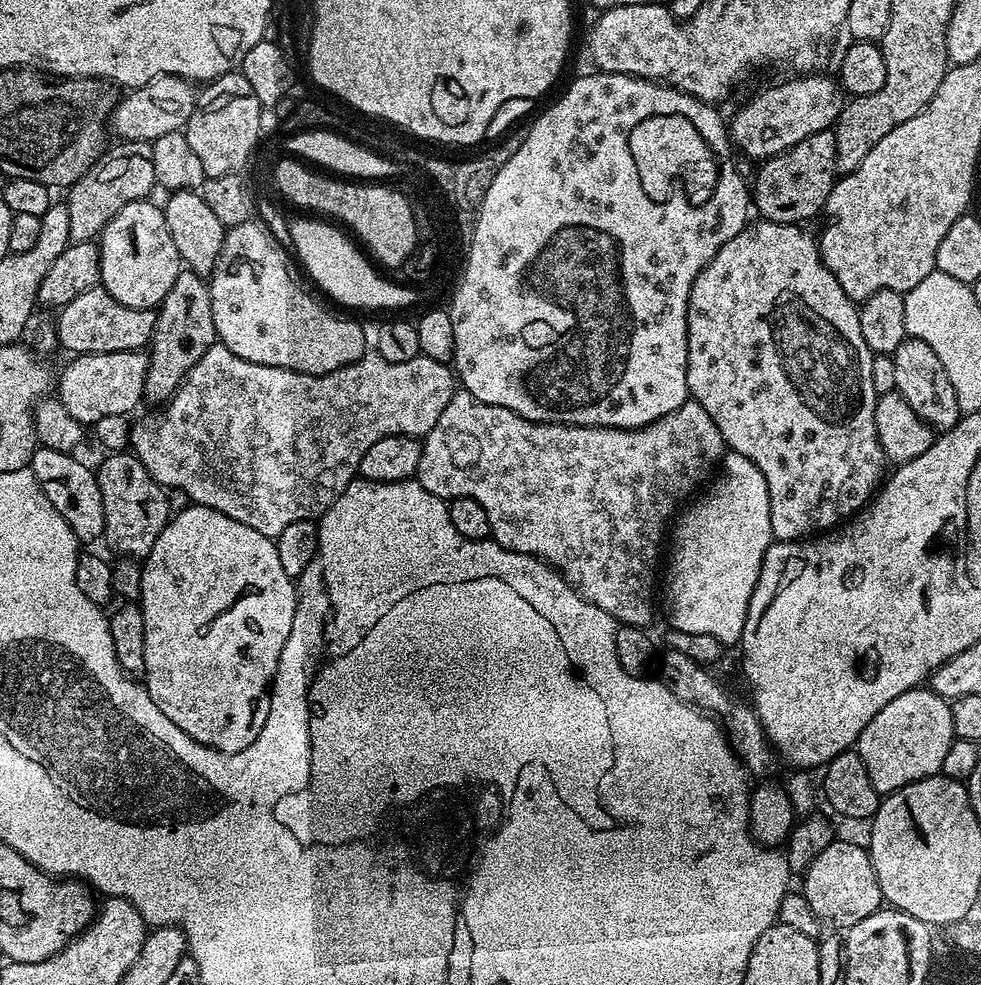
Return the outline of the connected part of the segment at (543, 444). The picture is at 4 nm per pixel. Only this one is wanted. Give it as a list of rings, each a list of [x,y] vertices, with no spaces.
[[[457,390],[446,410],[442,410],[442,418],[423,437],[422,458],[414,478],[445,502],[474,498],[486,510],[486,518],[490,518],[491,539],[507,552],[543,560],[598,610],[606,610],[620,624],[647,629],[656,612],[656,563],[662,560],[660,543],[663,540],[665,543],[670,521],[678,509],[708,475],[713,475],[725,451],[714,418],[691,398],[645,428],[587,428],[535,424],[514,414],[514,410],[478,402],[469,392]]]

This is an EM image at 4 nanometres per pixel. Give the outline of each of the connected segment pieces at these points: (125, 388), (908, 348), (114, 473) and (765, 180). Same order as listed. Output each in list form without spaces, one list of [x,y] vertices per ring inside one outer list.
[[[143,351],[138,352],[89,352],[77,355],[64,368],[64,373],[59,373],[58,398],[62,406],[69,411],[71,418],[77,420],[83,426],[93,426],[100,418],[110,415],[122,415],[127,417],[139,404],[142,404],[144,387],[146,386],[146,370],[148,358]]]
[[[909,338],[891,355],[894,362],[896,391],[910,405],[910,410],[922,418],[922,422],[937,433],[946,432],[959,422],[962,415],[958,406],[958,394],[950,386],[950,378],[942,366],[942,358],[934,354],[932,347],[919,338]]]
[[[128,450],[105,455],[95,474],[98,490],[102,490],[102,510],[106,514],[103,543],[108,543],[121,557],[147,556],[170,519],[169,493],[154,478],[150,478],[140,459]]]
[[[819,131],[788,148],[780,155],[763,161],[752,182],[752,202],[759,217],[779,224],[802,224],[823,211],[830,190],[838,178],[837,144],[833,131]]]

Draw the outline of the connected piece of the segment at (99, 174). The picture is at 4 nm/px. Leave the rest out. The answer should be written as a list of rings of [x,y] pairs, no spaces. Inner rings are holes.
[[[125,140],[114,144],[102,153],[94,166],[90,166],[90,170],[86,170],[86,174],[82,174],[82,178],[78,178],[78,182],[74,182],[71,188],[67,189],[66,203],[70,210],[70,238],[73,244],[83,240],[95,241],[101,230],[112,221],[114,214],[122,210],[122,206],[135,200],[149,199],[153,195],[152,188],[157,187],[151,143],[142,140]]]

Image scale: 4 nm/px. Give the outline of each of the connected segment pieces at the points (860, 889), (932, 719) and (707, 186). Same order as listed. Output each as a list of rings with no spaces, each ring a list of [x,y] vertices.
[[[833,839],[832,844],[826,846],[826,850],[822,850],[822,854],[814,858],[814,862],[810,862],[810,866],[802,873],[802,880],[804,880],[802,891],[806,902],[810,902],[810,910],[814,910],[814,914],[824,926],[833,924],[836,928],[847,930],[862,922],[862,918],[870,918],[870,914],[874,914],[882,906],[878,878],[868,857],[868,849],[863,844],[852,845],[851,842]]]
[[[921,686],[898,694],[894,702],[886,702],[886,706],[870,718],[854,748],[862,762],[866,762],[866,774],[870,774],[874,790],[887,794],[937,775],[953,739],[951,703],[943,700],[931,687]]]
[[[674,112],[666,118],[652,118],[638,122],[632,128],[632,154],[642,178],[644,188],[650,196],[664,198],[670,192],[688,192],[692,202],[712,200],[720,188],[712,188],[720,184],[726,176],[724,170],[734,170],[737,161],[732,159],[734,148],[729,144],[714,144],[704,134],[704,122],[694,122],[692,118]]]

